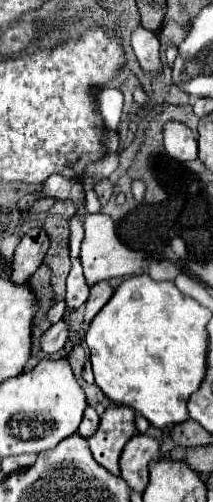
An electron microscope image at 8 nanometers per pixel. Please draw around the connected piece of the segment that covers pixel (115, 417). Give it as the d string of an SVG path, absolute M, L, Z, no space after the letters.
M109 406L101 416L99 430L89 438L89 448L95 460L115 476L119 476L123 446L137 432L133 418L135 412L129 406Z

